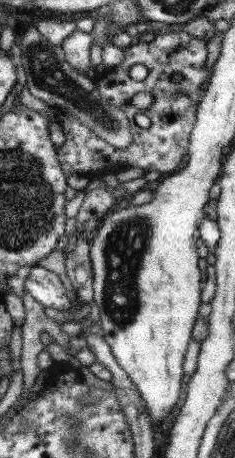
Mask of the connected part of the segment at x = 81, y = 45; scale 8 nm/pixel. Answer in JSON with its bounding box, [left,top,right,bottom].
[60,29,94,76]

